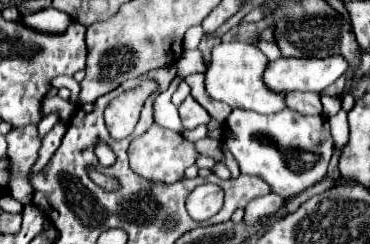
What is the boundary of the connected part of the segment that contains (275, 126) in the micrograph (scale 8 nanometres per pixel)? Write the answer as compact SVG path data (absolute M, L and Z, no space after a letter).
M290 108L276 114L234 110L226 120L224 146L236 158L242 174L260 176L272 186L274 194L284 198L296 196L312 184L318 184L318 180L326 176L334 152L328 122L322 116L304 116Z

